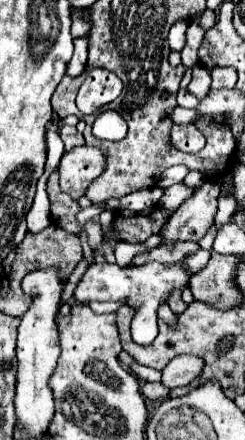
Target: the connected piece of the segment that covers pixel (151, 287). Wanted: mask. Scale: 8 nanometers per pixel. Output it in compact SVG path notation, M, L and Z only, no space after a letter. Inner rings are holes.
M150 261L144 265L130 265L120 267L116 263L94 263L88 267L84 277L80 279L74 297L80 303L92 303L92 301L124 301L130 309L134 309L134 317L130 323L132 339L138 345L150 345L158 335L158 309L160 305L168 303L170 295L180 289L184 291L188 287L190 273L184 263L170 263L162 265L158 261Z

